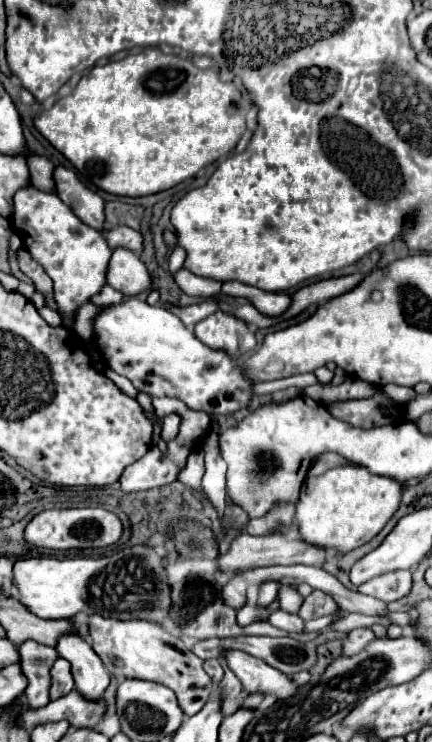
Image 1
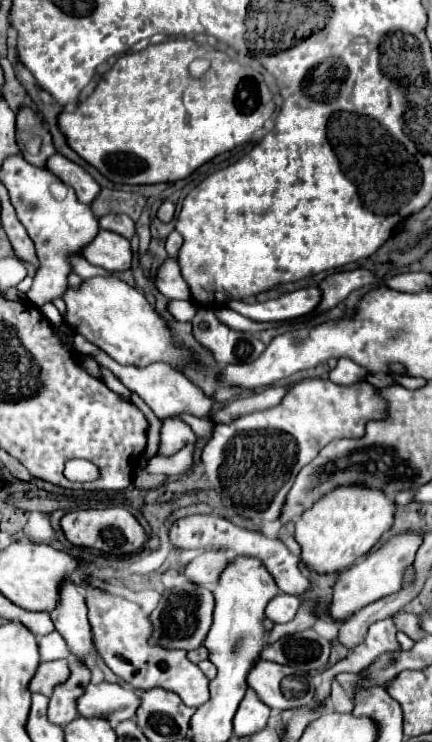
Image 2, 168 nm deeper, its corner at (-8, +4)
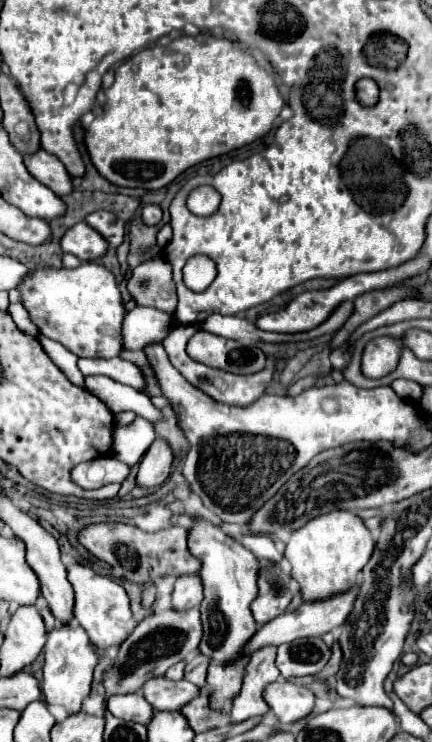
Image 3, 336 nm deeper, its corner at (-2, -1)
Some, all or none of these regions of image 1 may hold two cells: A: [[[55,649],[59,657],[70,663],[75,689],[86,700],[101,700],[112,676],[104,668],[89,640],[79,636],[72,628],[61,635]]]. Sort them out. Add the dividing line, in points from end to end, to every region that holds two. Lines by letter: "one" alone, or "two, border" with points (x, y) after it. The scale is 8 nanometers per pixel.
A: one

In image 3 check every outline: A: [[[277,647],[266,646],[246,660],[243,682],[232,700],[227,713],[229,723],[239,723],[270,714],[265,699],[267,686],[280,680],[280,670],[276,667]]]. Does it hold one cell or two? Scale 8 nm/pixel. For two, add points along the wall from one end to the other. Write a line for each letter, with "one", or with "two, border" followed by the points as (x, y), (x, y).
A: one

